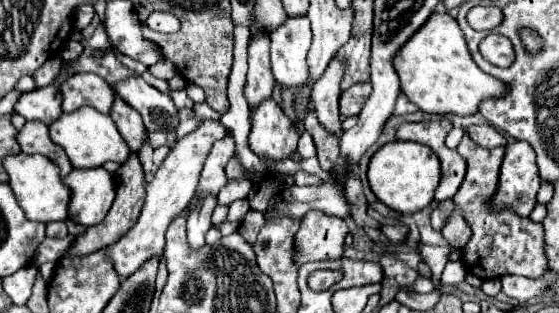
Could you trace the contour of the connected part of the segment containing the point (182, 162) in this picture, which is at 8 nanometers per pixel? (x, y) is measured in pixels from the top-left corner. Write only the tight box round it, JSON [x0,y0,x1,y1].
[107,120,227,278]

